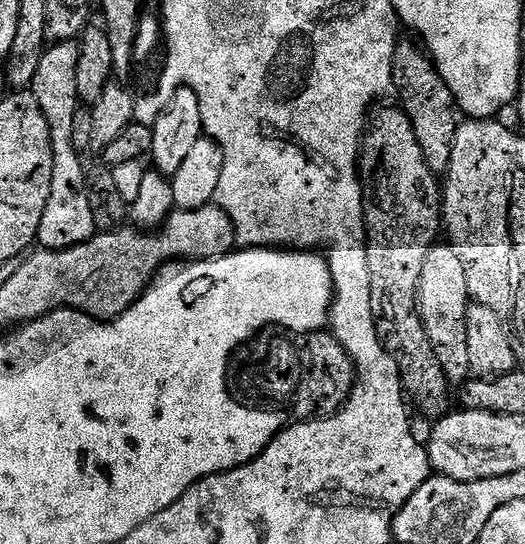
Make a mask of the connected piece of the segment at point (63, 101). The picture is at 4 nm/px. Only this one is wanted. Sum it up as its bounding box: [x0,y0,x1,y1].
[31,41,98,250]

